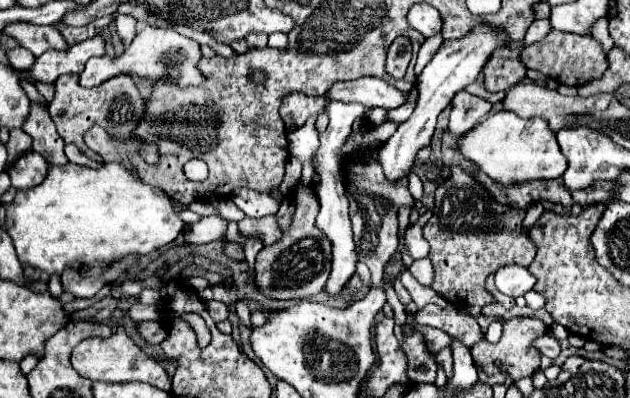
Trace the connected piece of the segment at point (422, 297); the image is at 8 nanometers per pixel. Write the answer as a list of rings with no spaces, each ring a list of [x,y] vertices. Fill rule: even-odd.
[[[407,270],[401,274],[401,282],[403,282],[403,286],[409,290],[413,302],[415,302],[419,308],[423,308],[425,304],[431,304],[431,302],[437,304],[437,306],[441,306],[441,308],[447,306],[447,302],[445,302],[445,298],[441,298],[441,294],[437,294],[437,292],[431,290],[429,286],[419,284]]]

